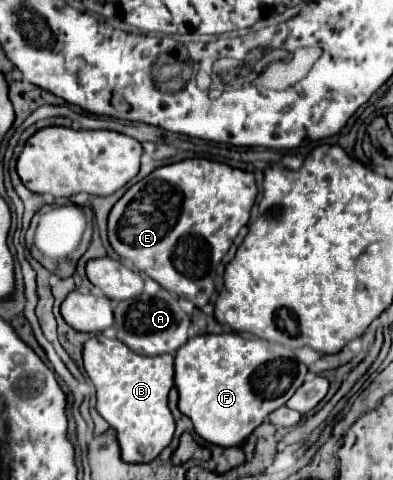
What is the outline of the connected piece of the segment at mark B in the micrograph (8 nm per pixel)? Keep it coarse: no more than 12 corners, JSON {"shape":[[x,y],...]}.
{"shape":[[94,335],[84,369],[122,459],[174,437],[174,357]]}

